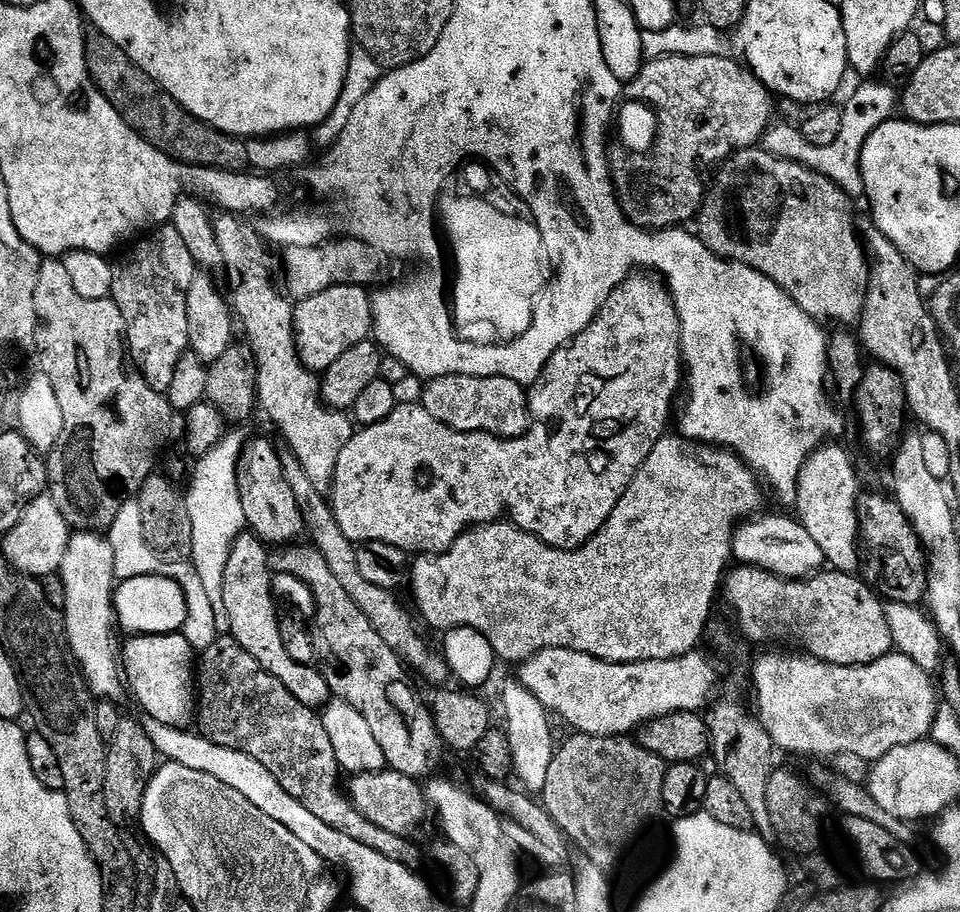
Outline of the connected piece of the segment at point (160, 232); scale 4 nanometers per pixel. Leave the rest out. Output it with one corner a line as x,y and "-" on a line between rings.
171,226
149,231
128,250
120,261
117,259
112,265
110,298
118,310
122,310
126,322
126,348
135,371
144,375
144,381
155,392
167,394
175,367
189,351
186,296
190,294
190,284
198,274
198,266
182,234

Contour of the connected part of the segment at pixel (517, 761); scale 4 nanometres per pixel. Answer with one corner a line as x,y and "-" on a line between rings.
512,678
502,686
502,706
504,708
505,731
512,746
512,766
515,775
520,775
519,783
532,794
541,793
546,784
550,764
555,756
555,744
550,728
550,716
538,698
526,690
519,679

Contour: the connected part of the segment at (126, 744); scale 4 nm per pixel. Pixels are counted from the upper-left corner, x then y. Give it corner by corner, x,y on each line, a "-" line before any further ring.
128,718
121,719
118,734
107,745
106,751
108,754
104,775
106,810
116,827
124,830
127,829
127,824
135,825
140,819
144,795
158,767
158,753
154,742
150,742
143,727

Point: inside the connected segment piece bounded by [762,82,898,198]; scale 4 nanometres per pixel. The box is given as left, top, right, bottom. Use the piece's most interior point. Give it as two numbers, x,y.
871,107

